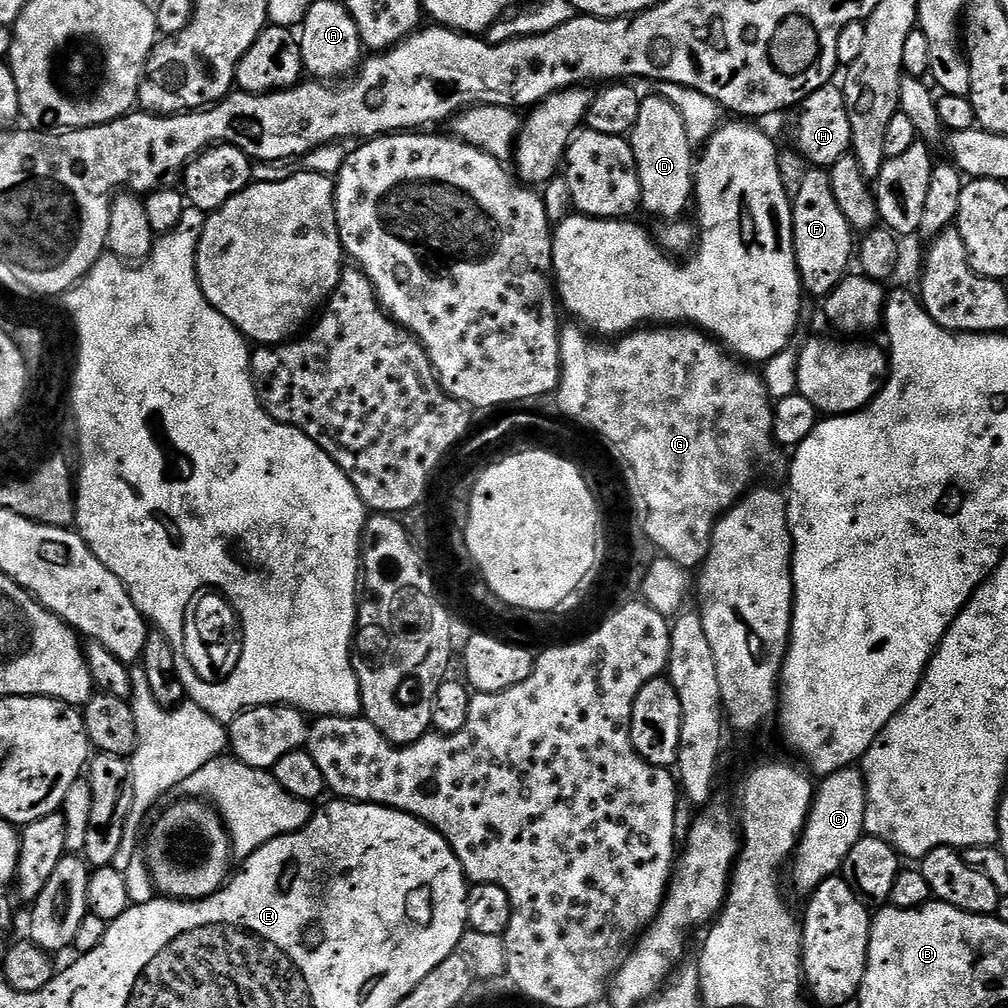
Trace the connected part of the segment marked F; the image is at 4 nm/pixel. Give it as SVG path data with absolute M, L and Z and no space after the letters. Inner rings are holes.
M809 167L808 173L794 188L792 196L792 233L796 268L800 271L800 286L805 293L827 298L849 275L848 263L854 260L854 229L846 214L838 210L834 198L834 186L830 186L830 175L825 169Z

